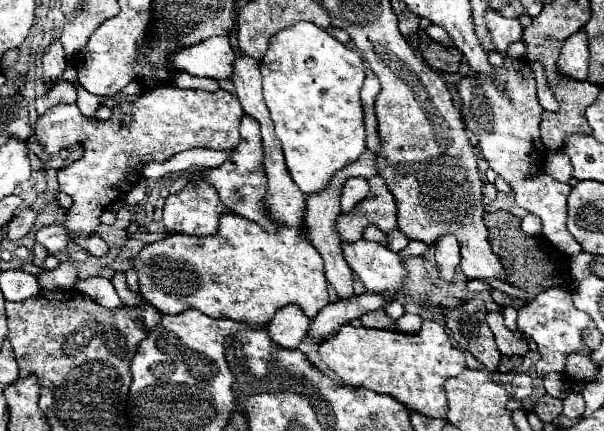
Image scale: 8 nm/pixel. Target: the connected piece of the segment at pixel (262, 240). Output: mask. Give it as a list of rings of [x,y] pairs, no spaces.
[[[236,56],[232,82],[244,112],[254,116],[262,126],[264,170],[268,176],[264,206],[268,208],[268,216],[278,224],[278,230],[264,232],[260,224],[246,220],[244,216],[222,214],[218,234],[198,238],[170,234],[158,242],[146,244],[132,258],[132,268],[140,278],[140,294],[162,314],[172,316],[194,308],[210,318],[228,318],[258,330],[270,324],[276,310],[290,304],[300,306],[302,312],[312,318],[330,302],[330,296],[322,256],[310,244],[304,230],[306,196],[296,188],[292,176],[288,176],[280,140],[276,140],[262,98],[260,62],[248,56]]]

